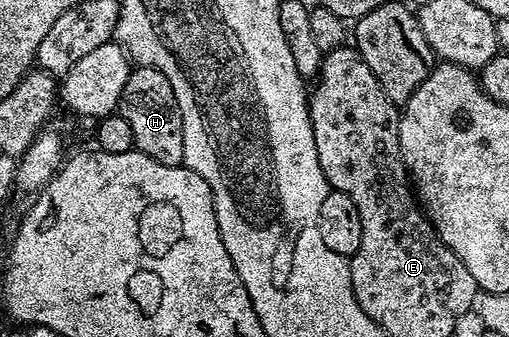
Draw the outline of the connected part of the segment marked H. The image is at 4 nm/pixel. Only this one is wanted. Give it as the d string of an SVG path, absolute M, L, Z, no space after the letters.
M150 66L136 67L125 82L125 90L119 99L117 112L132 127L135 148L138 151L165 166L183 164L183 115L177 106L177 94L173 94L173 86L169 86L169 78L165 78L161 70Z

